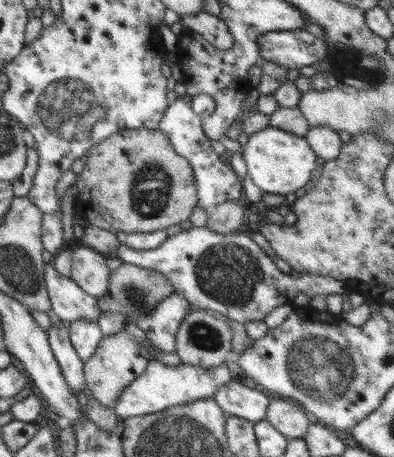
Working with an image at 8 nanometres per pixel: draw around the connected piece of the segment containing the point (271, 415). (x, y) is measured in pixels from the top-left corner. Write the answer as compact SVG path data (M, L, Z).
M282 397L269 399L266 420L288 439L303 438L308 426L313 422L301 407Z

